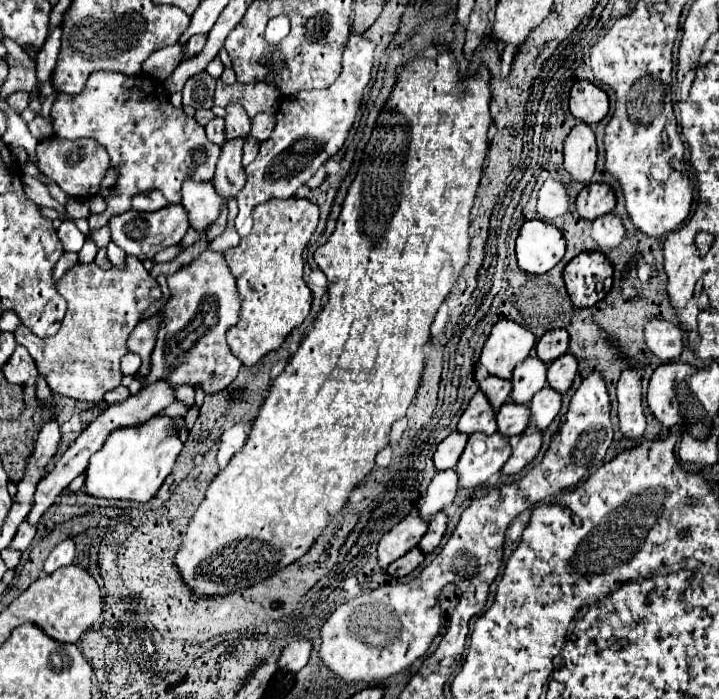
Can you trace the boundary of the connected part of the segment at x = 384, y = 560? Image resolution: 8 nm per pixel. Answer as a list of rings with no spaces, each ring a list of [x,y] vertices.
[[[412,509],[390,533],[386,533],[378,543],[378,563],[380,567],[388,567],[410,549],[414,549],[424,537],[428,523],[420,517],[418,509]]]

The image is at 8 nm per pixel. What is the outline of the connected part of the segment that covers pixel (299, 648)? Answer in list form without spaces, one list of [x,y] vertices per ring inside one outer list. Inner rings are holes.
[[[308,639],[294,641],[294,643],[284,647],[284,651],[280,655],[280,661],[278,661],[278,667],[296,673],[308,663],[310,651],[312,651],[312,641],[308,641]]]

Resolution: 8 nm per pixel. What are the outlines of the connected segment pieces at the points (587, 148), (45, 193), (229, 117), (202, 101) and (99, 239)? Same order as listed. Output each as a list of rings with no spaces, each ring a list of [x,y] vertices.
[[[578,123],[564,143],[564,169],[574,181],[590,183],[596,167],[596,135],[590,125]]]
[[[24,175],[22,183],[25,186],[24,191],[27,197],[36,205],[64,211],[64,206],[51,197],[47,186],[43,185],[37,178]]]
[[[228,105],[226,107],[226,137],[228,139],[248,139],[250,137],[252,119],[244,111],[242,105]]]
[[[206,71],[190,77],[182,89],[184,105],[190,105],[194,109],[212,109],[214,89],[216,89],[216,79],[212,79]]]
[[[108,226],[94,230],[90,234],[90,238],[96,243],[97,247],[106,247],[111,241],[111,233]]]

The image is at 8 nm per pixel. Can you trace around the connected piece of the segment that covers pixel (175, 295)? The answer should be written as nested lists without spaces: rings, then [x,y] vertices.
[[[206,249],[196,261],[192,261],[192,265],[168,277],[168,287],[170,299],[162,309],[150,373],[146,377],[134,373],[134,377],[142,381],[142,387],[164,381],[172,389],[178,389],[180,385],[192,385],[194,389],[202,387],[208,395],[228,389],[242,363],[230,353],[226,343],[226,331],[240,319],[240,297],[236,291],[236,279],[224,261],[224,255]]]

